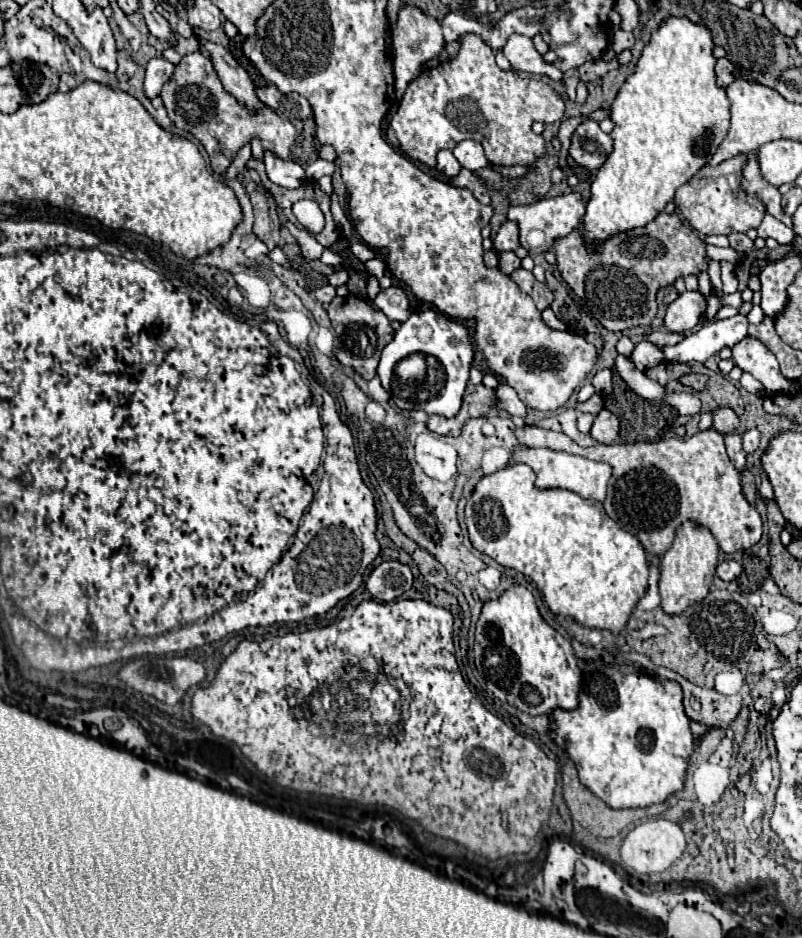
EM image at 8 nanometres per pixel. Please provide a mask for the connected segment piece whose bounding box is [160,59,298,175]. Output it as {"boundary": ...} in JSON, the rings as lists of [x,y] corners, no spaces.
{"boundary":[[[208,59],[208,75],[204,73],[204,77],[200,77],[200,79],[192,77],[190,73],[184,73],[184,69],[180,69],[180,67],[182,65],[178,65],[172,79],[168,83],[164,83],[160,97],[164,101],[164,107],[166,107],[172,123],[178,129],[186,129],[188,133],[192,133],[206,147],[214,173],[222,175],[230,167],[230,163],[240,147],[246,145],[252,137],[258,137],[262,141],[264,149],[274,151],[282,159],[290,157],[290,151],[298,137],[298,131],[294,129],[294,125],[290,121],[280,119],[268,107],[258,115],[250,115],[244,107],[240,107],[236,103],[236,99],[232,99],[232,95],[228,95],[224,91],[210,59]]]}

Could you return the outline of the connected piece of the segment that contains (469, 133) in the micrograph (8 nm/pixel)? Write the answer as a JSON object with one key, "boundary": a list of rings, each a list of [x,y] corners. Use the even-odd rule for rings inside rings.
{"boundary":[[[466,33],[460,39],[460,49],[454,59],[440,63],[440,67],[422,71],[406,89],[402,103],[398,105],[398,111],[392,115],[390,123],[392,129],[400,141],[402,151],[418,159],[420,163],[434,167],[436,165],[436,153],[440,149],[454,149],[464,139],[474,139],[482,143],[484,153],[490,163],[494,165],[530,165],[536,159],[544,157],[544,137],[534,135],[532,123],[542,121],[544,125],[550,125],[554,121],[560,121],[566,111],[566,103],[558,91],[554,91],[548,83],[536,81],[532,77],[526,77],[518,71],[504,71],[496,65],[492,47],[476,33]]]}

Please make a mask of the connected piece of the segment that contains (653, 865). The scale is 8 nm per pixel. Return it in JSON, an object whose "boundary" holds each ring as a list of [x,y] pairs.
{"boundary":[[[650,819],[634,827],[622,843],[622,861],[636,873],[660,873],[670,867],[686,849],[686,837],[678,823],[668,819]]]}

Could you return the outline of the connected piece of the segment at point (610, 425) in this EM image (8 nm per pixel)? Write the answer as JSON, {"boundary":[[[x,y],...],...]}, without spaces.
{"boundary":[[[602,409],[596,415],[594,423],[592,423],[590,437],[598,443],[604,443],[604,445],[614,443],[614,439],[618,437],[618,419],[616,419],[616,415],[612,415],[608,409]]]}

